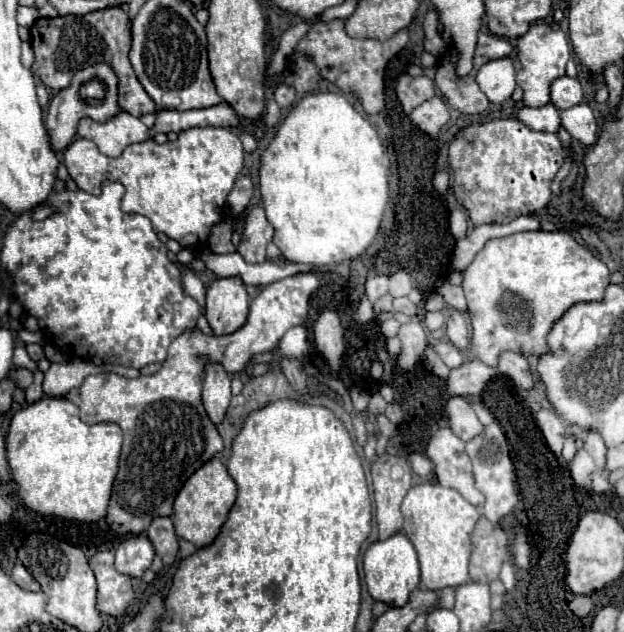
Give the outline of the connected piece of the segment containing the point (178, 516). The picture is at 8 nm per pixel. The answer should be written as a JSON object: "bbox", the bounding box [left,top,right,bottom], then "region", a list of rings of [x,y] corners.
{"bbox":[172,458,236,548],"region":[[[212,458],[186,480],[186,484],[182,486],[182,490],[178,492],[178,496],[174,500],[172,522],[174,522],[176,534],[180,538],[186,538],[188,542],[192,542],[198,548],[208,546],[218,536],[218,530],[226,522],[226,516],[228,516],[234,500],[236,500],[234,480],[230,478],[230,474],[222,462],[218,458]]]}

